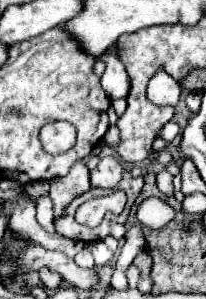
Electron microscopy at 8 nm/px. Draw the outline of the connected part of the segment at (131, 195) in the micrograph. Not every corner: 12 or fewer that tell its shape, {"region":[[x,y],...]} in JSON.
{"region":[[128,170],[124,172],[118,190],[128,196],[120,222],[126,222],[132,204],[136,202],[144,178],[134,178]]}

